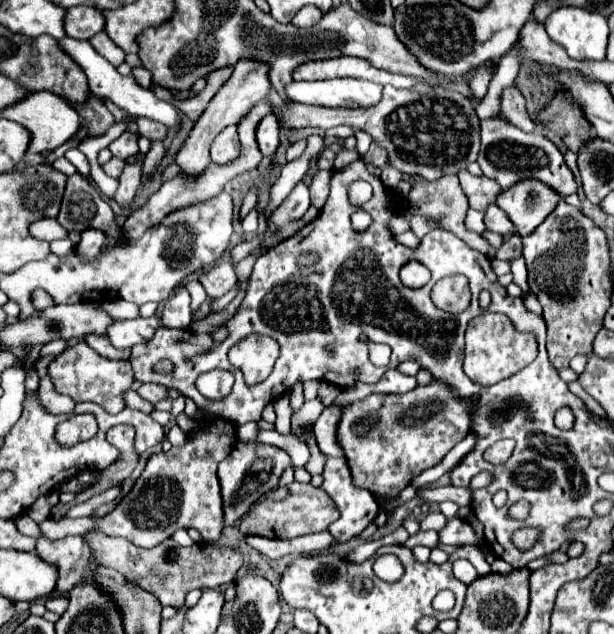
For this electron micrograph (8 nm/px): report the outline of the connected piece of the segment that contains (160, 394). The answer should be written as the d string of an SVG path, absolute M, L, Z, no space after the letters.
M145 383L145 385L139 387L137 393L139 393L143 399L151 401L151 403L157 403L157 401L161 401L161 399L167 397L167 389L165 389L163 385L157 385L157 383Z

